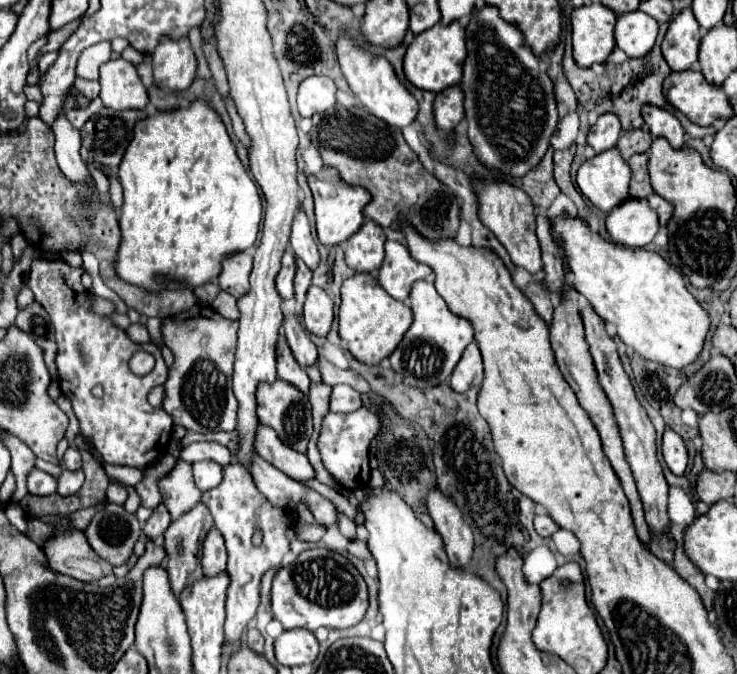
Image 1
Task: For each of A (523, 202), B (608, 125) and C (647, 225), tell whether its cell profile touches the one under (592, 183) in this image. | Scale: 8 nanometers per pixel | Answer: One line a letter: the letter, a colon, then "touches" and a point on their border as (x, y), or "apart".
A: apart
B: touches (605, 151)
C: touches (617, 205)

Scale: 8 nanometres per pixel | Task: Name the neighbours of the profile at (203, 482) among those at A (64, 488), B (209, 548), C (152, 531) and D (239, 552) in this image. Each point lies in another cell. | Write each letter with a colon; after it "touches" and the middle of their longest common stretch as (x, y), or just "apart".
A: apart
B: apart
C: apart
D: touches (217, 484)

